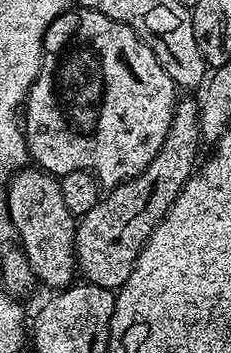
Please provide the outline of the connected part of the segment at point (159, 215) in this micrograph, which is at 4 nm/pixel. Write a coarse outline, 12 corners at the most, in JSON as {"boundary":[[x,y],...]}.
{"boundary":[[197,99],[156,158],[77,221],[89,283],[117,290],[196,171]]}

